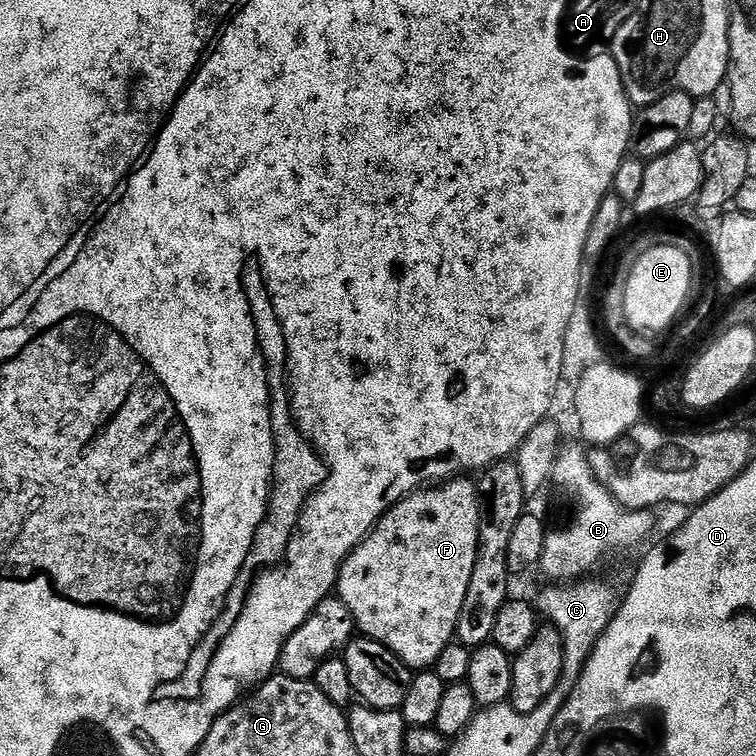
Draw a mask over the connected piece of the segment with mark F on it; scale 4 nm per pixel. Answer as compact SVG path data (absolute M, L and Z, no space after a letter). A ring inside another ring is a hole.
M453 478L437 483L435 486L425 487L399 500L395 506L387 512L379 522L373 526L366 539L344 559L340 568L340 574L336 578L335 595L350 610L352 621L357 629L369 640L377 640L379 644L385 644L402 663L407 664L413 670L428 670L433 667L442 650L448 644L453 643L457 635L459 618L462 614L463 603L466 602L467 588L470 586L471 575L474 574L474 562L478 554L478 542L480 541L480 495L476 493L476 484L468 481L468 478Z

